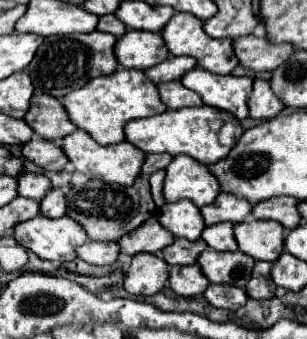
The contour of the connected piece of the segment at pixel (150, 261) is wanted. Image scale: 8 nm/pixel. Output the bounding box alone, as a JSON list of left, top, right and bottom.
[125,253,169,297]

